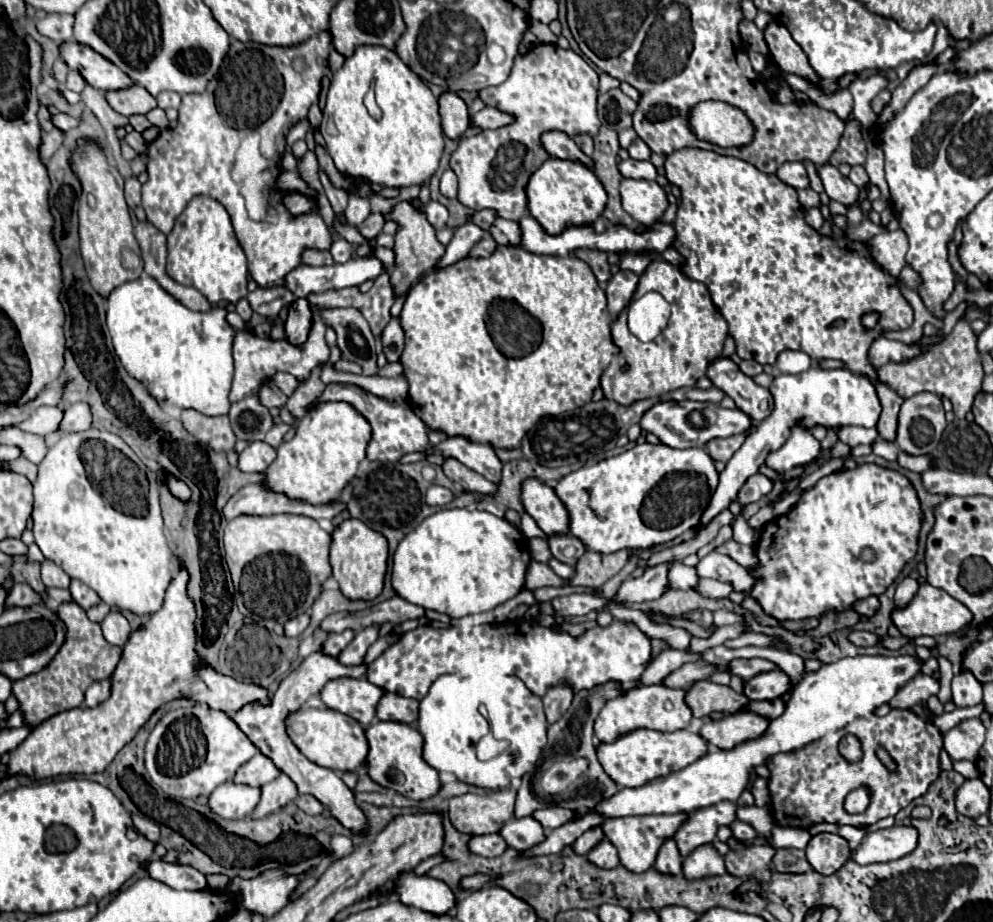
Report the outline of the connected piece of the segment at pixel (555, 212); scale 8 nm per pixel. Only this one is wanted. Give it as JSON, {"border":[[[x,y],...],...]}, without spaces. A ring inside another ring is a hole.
{"border":[[[548,158],[528,180],[526,186],[526,196],[528,196],[528,210],[530,214],[548,230],[548,234],[556,234],[556,230],[564,230],[564,226],[580,226],[580,222],[594,222],[604,206],[606,206],[606,190],[598,176],[594,174],[592,168],[588,168],[582,162],[576,160],[560,160],[560,158]]]}

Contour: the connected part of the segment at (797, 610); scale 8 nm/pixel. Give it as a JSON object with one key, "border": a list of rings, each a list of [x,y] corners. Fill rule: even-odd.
{"border":[[[862,464],[848,472],[830,474],[814,488],[806,490],[788,516],[780,516],[764,526],[756,546],[760,568],[750,572],[758,578],[752,596],[760,602],[764,612],[776,620],[820,618],[826,610],[846,610],[860,598],[880,596],[900,574],[902,566],[914,558],[920,520],[920,502],[912,484],[902,474],[876,464]],[[864,546],[876,552],[874,562],[860,560],[860,550]]]}

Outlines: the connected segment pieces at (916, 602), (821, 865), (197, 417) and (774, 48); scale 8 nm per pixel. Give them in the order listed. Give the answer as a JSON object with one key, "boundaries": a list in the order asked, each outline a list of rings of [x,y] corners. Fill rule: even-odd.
{"boundaries":[[[[928,582],[920,584],[918,592],[914,594],[914,598],[904,606],[904,608],[894,608],[890,614],[894,626],[908,638],[918,638],[918,636],[946,636],[946,634],[954,634],[956,630],[962,630],[964,626],[968,626],[968,622],[972,622],[972,612],[960,604],[958,600],[954,600],[950,594],[946,594],[940,588],[930,586]]],[[[818,834],[808,842],[806,856],[816,872],[834,874],[850,858],[850,848],[838,834]]],[[[184,410],[182,422],[188,432],[196,434],[196,438],[200,438],[200,442],[212,446],[214,450],[230,452],[236,442],[236,436],[232,434],[232,428],[230,428],[230,422],[226,416],[204,418],[202,414],[196,414],[196,410]]],[[[776,20],[770,22],[764,30],[764,38],[766,38],[766,44],[770,48],[774,62],[778,64],[778,68],[782,72],[798,74],[798,76],[806,78],[812,86],[820,86],[820,76],[812,70],[806,54],[792,40],[788,30],[784,30],[784,26],[780,26],[780,22],[776,22]]]]}

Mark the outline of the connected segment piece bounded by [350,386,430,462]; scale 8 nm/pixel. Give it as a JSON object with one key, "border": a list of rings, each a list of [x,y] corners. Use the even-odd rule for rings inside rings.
{"border":[[[354,386],[354,396],[350,396],[352,406],[368,418],[372,426],[372,442],[368,444],[368,460],[380,460],[380,462],[396,462],[408,452],[422,452],[428,448],[428,430],[426,424],[416,416],[416,412],[408,404],[392,404],[388,400],[382,400],[358,386]]]}

